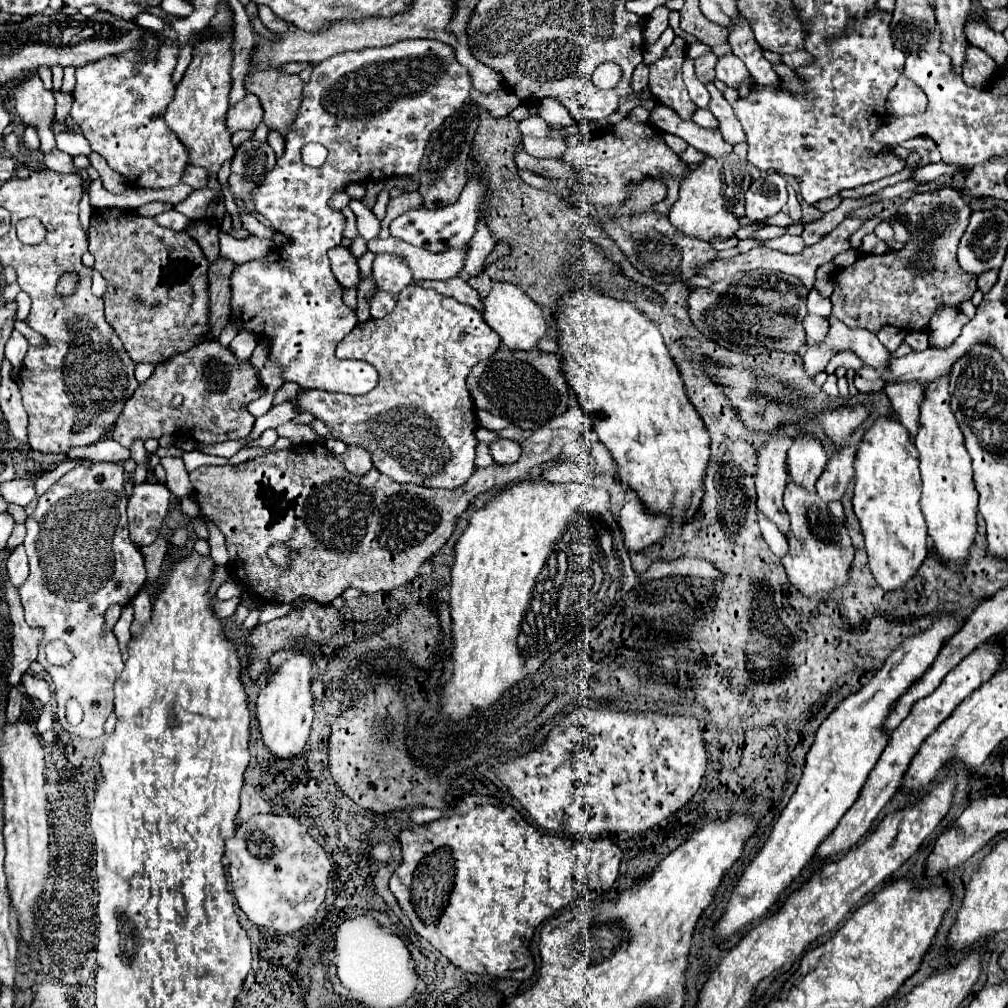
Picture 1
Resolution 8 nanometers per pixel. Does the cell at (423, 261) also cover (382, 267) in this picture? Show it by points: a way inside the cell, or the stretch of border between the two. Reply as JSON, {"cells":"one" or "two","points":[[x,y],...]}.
{"cells":"two","points":[[376,255],[382,253],[393,253],[405,257],[406,261],[408,261],[408,265],[412,268],[414,281]]}

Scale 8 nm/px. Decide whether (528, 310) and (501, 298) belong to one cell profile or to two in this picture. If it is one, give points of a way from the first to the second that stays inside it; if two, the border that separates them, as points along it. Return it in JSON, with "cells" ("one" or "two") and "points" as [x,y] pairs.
{"cells":"one","points":[[514,302]]}

